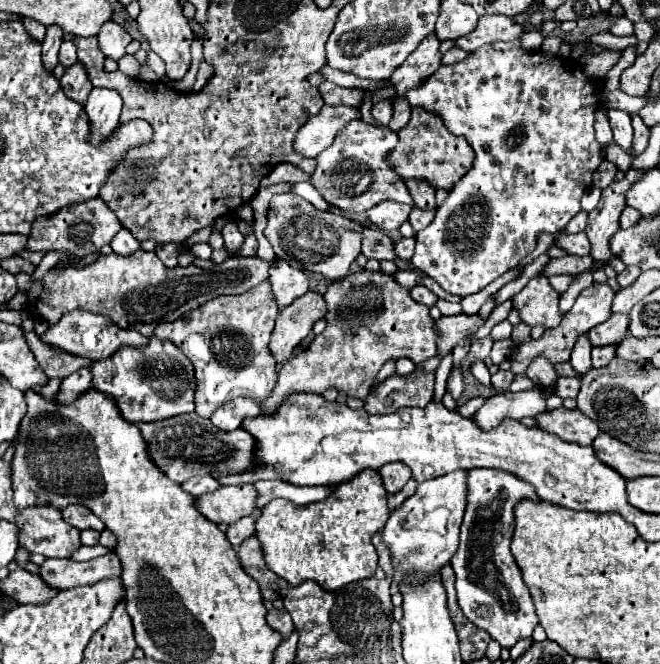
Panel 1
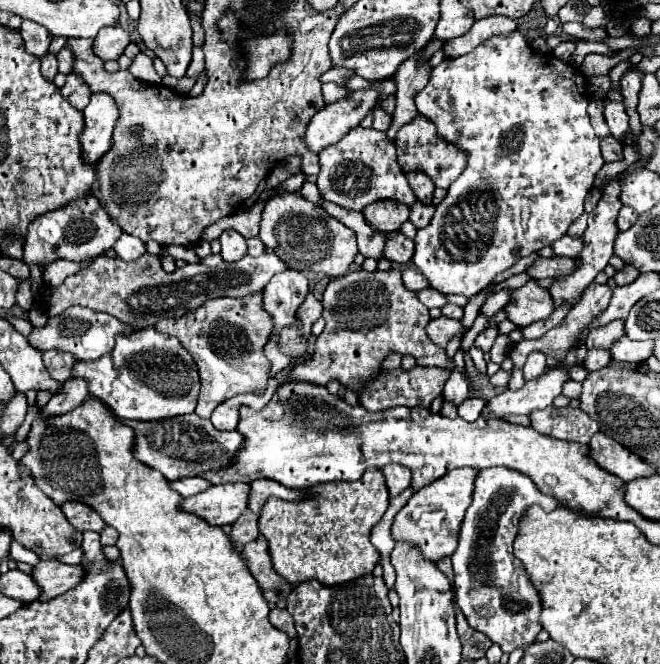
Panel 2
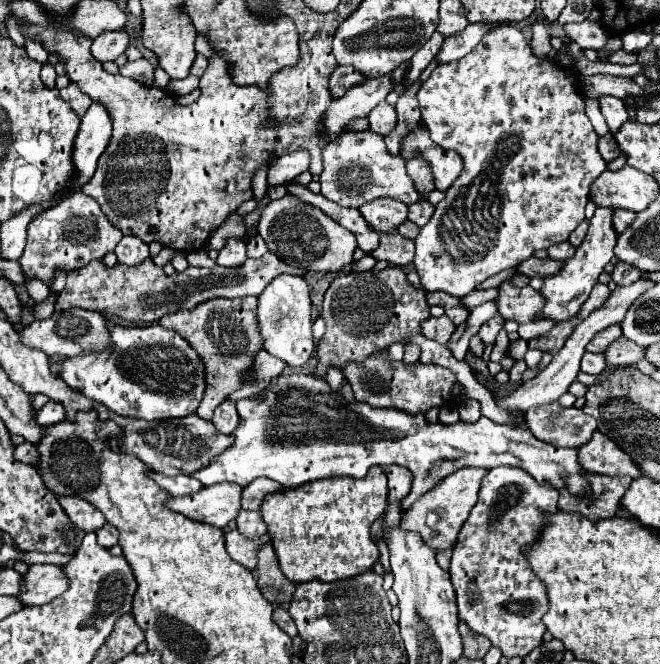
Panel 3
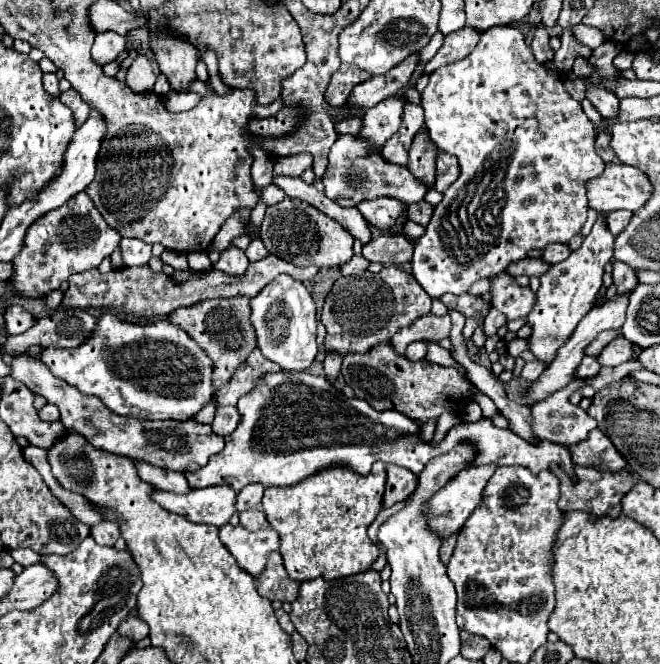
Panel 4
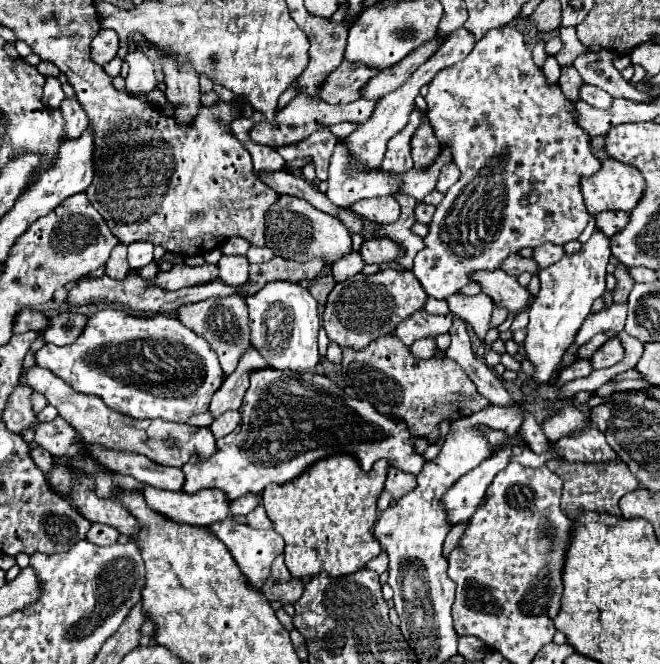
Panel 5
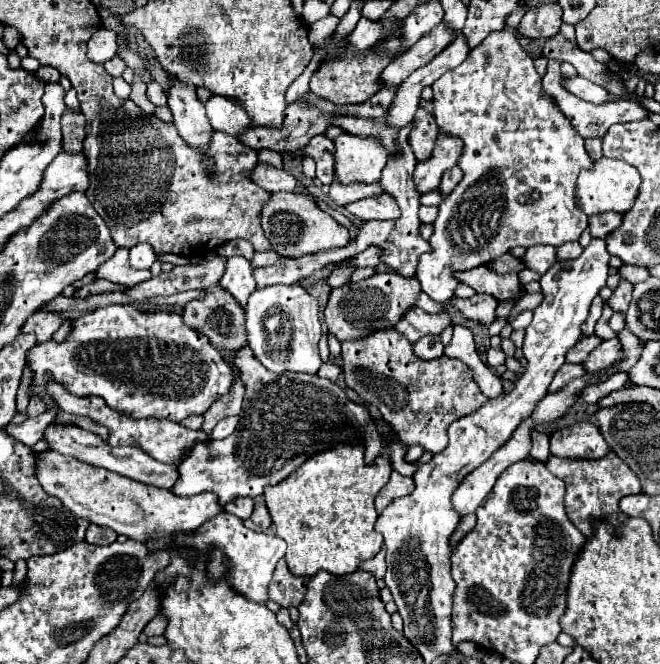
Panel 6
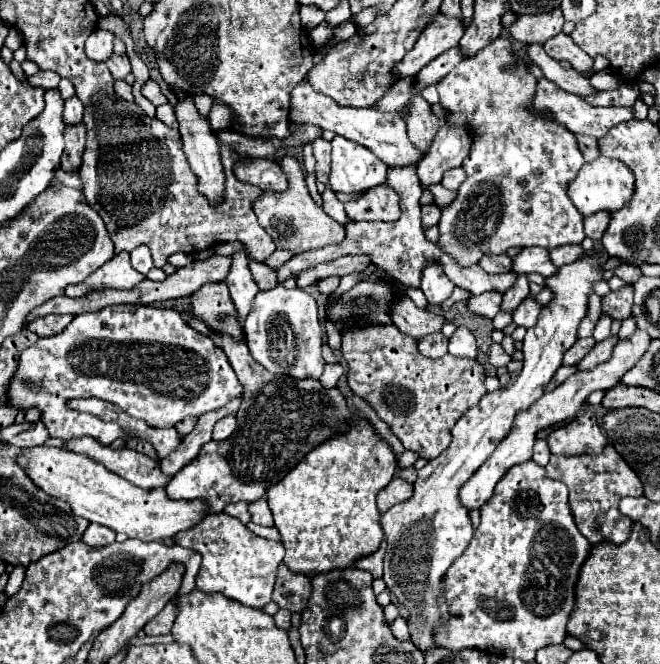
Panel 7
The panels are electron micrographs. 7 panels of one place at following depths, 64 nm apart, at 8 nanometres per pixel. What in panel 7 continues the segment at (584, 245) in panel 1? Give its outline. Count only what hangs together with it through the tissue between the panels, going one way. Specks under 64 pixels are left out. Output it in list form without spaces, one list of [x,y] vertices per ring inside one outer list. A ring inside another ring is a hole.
[[[532,246],[532,248],[524,248],[518,256],[514,256],[512,270],[516,274],[538,272],[538,274],[548,278],[556,272],[556,266],[550,262],[550,252],[548,250],[542,250],[540,246]]]

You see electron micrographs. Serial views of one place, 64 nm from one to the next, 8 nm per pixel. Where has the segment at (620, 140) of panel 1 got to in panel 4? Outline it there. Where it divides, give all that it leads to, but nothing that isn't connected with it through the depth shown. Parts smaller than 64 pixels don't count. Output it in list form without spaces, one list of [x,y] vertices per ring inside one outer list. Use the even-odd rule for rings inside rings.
[[[586,90],[586,98],[598,108],[598,112],[608,118],[616,120],[618,118],[618,98],[612,92],[606,90]]]

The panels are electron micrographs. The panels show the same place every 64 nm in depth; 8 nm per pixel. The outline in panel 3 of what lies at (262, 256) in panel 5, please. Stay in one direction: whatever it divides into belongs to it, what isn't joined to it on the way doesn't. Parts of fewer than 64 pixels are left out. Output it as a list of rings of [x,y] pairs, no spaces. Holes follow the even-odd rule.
[[[260,236],[250,238],[250,242],[248,242],[248,258],[262,258],[266,252],[268,252],[268,248],[266,248],[266,244],[264,244],[264,240]]]

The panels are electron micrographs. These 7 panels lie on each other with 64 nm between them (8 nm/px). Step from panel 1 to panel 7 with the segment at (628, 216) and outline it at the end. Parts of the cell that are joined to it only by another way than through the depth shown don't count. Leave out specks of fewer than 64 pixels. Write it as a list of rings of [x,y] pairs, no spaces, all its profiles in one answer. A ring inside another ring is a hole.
[[[596,212],[588,218],[584,218],[584,232],[592,240],[600,240],[602,234],[606,232],[606,226],[610,224],[610,212]]]

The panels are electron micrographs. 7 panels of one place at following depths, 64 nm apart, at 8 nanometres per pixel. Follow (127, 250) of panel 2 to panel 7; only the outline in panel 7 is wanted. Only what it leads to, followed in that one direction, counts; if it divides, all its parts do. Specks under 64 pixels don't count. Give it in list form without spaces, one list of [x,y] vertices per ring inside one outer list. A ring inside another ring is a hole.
[[[138,246],[130,252],[132,258],[132,266],[140,272],[140,274],[148,274],[148,270],[154,266],[152,258],[150,258],[150,250],[146,250],[146,246]]]

